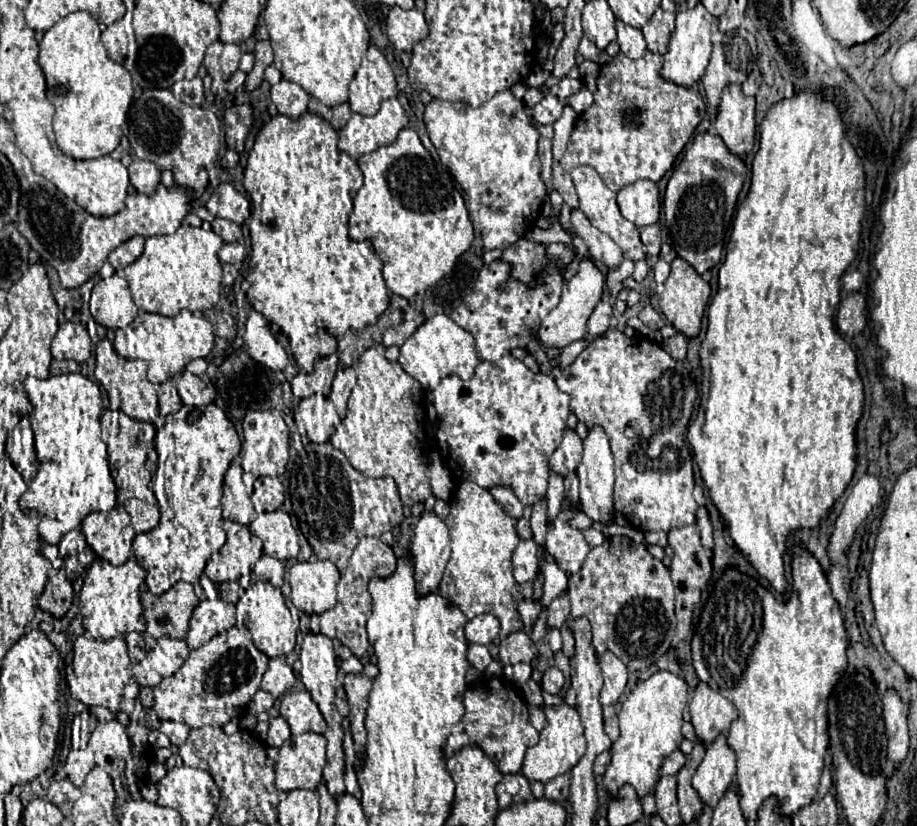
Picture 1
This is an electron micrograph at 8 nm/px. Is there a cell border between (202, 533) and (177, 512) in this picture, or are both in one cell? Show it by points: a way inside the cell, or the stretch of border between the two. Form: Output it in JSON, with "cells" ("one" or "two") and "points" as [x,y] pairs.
{"cells":"one","points":[[193,518]]}

